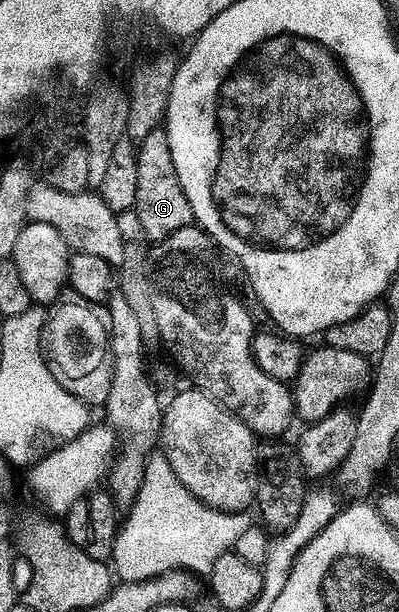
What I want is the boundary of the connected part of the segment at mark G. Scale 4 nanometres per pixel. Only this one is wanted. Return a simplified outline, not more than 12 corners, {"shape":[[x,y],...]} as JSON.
{"shape":[[160,128],[138,145],[137,204],[151,244],[196,225]]}

